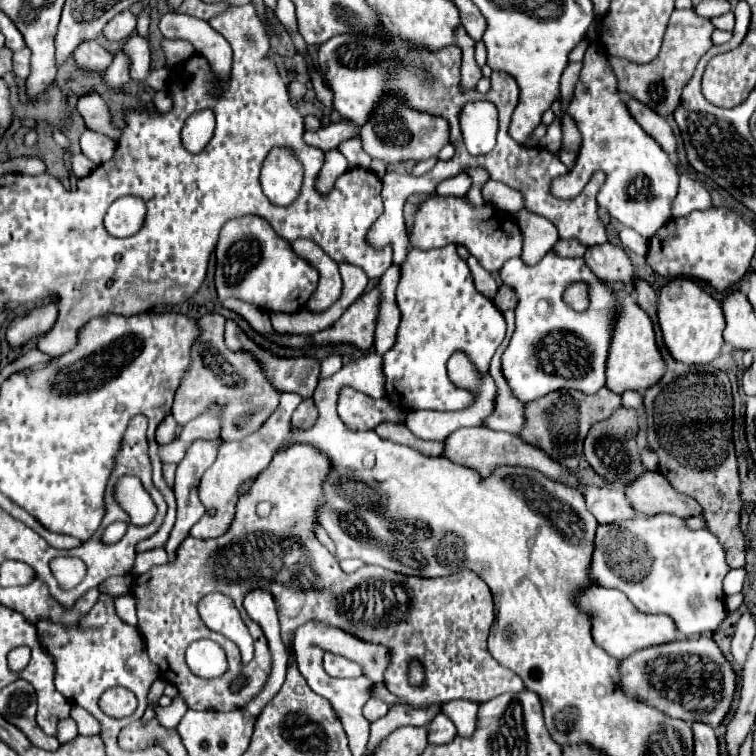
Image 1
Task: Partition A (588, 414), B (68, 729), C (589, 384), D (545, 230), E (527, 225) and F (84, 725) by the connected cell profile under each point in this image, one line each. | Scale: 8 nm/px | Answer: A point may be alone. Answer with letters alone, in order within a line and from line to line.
A
B
C
D E
F

